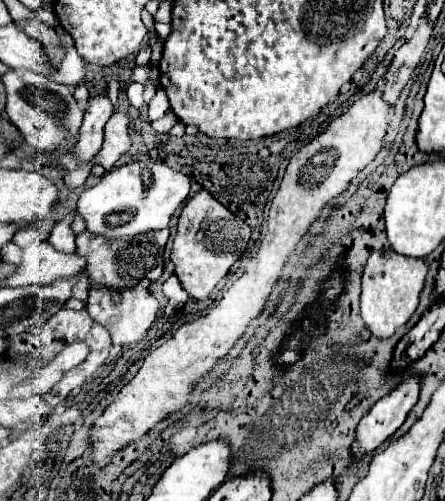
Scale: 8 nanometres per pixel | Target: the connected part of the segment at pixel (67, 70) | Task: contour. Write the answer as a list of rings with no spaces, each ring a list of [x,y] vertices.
[[[61,26],[56,27],[55,31],[62,43],[65,57],[58,65],[58,71],[50,73],[48,79],[74,87],[84,81],[84,61],[78,55],[72,37]]]

